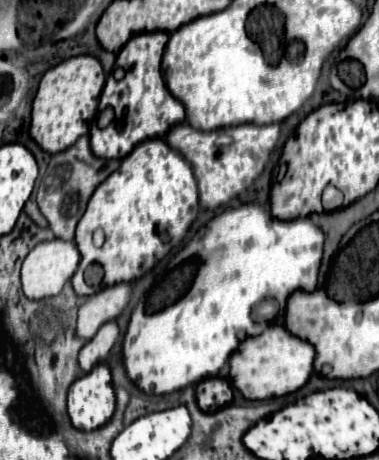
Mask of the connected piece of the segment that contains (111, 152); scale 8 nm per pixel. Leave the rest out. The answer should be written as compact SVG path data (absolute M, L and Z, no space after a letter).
M152 32L152 34L136 34L128 40L128 44L118 52L116 68L124 72L120 80L114 80L110 74L106 88L102 92L102 106L112 106L116 112L114 122L100 130L92 124L90 128L90 146L98 158L124 158L132 152L132 146L150 140L150 138L164 138L172 126L184 122L184 106L170 94L162 80L162 54L168 42L166 32Z

